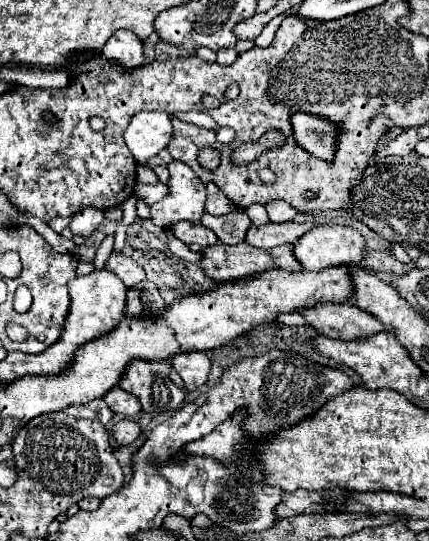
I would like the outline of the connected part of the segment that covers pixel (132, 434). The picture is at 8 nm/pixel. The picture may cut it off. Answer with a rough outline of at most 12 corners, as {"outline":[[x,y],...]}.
{"outline":[[119,421],[111,427],[115,447],[131,445],[141,429],[135,421]]}

